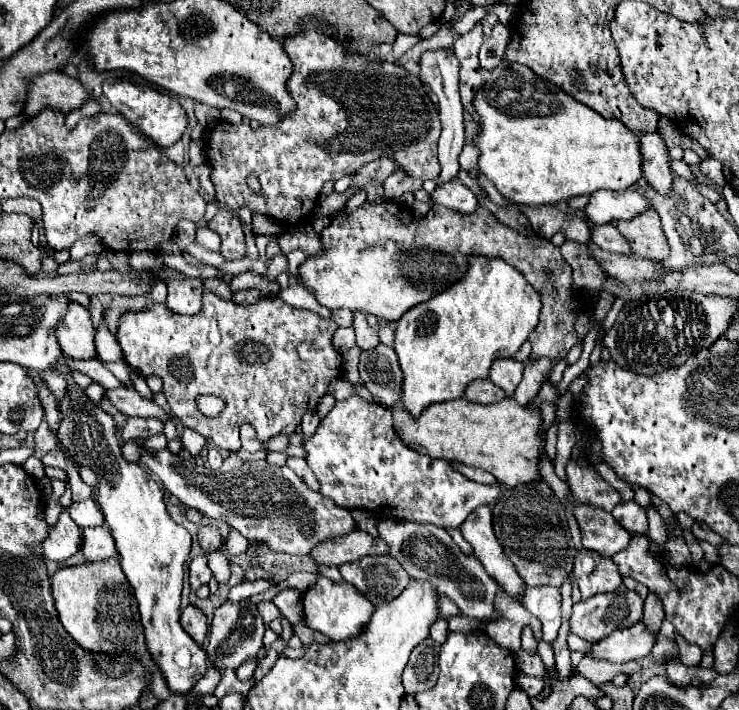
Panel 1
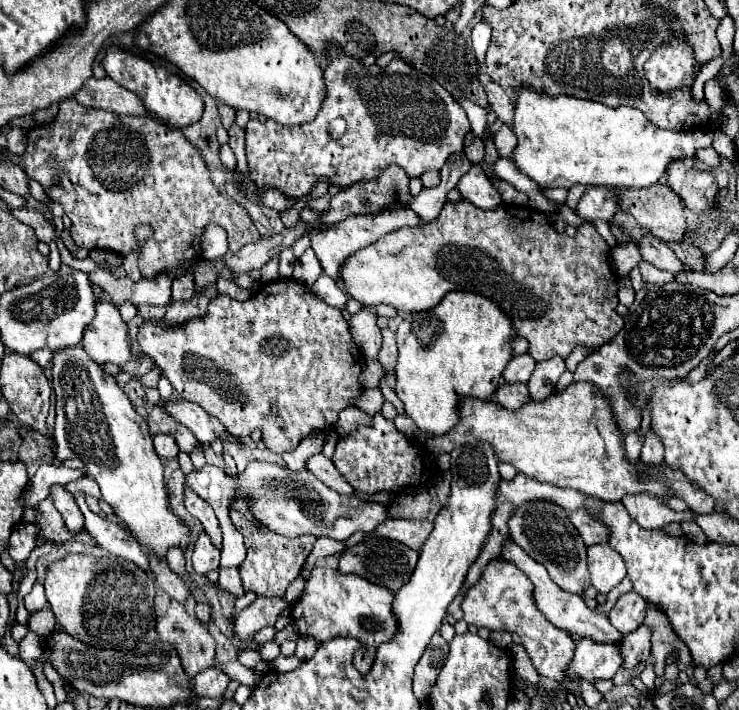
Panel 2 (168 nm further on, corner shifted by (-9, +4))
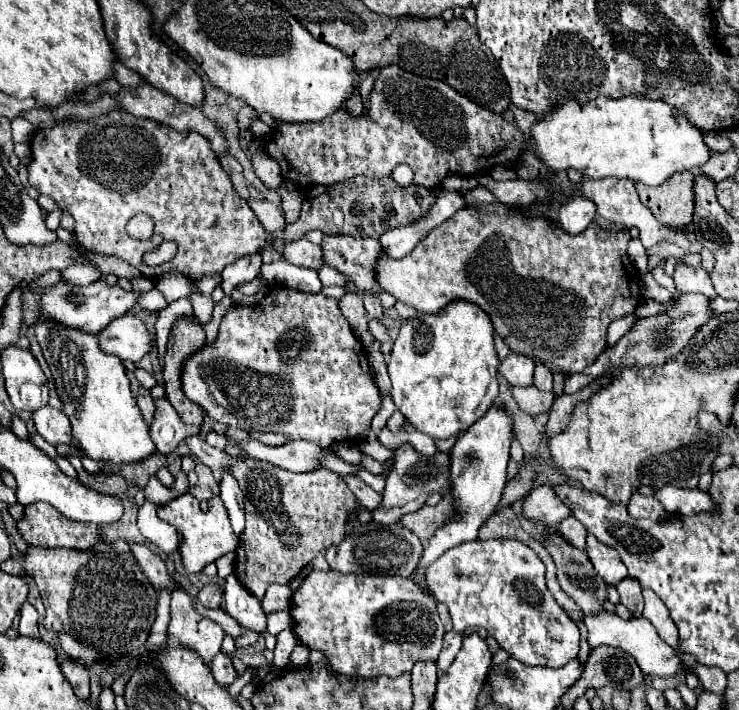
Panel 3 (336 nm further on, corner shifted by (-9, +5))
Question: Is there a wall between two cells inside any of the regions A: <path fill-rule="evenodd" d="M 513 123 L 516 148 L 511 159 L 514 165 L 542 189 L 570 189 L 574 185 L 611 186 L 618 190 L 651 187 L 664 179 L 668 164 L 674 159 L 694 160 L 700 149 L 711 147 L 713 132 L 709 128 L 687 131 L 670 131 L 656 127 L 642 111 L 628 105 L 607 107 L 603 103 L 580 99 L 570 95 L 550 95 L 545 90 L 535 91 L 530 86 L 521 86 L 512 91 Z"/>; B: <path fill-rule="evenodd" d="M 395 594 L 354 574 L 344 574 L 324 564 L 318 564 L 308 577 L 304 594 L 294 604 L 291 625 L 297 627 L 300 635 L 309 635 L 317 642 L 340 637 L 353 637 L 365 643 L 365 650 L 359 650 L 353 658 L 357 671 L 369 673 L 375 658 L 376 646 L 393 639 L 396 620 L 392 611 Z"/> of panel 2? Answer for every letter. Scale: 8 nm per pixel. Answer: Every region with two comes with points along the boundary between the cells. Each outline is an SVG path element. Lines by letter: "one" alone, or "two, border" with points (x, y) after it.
A: one
B: one

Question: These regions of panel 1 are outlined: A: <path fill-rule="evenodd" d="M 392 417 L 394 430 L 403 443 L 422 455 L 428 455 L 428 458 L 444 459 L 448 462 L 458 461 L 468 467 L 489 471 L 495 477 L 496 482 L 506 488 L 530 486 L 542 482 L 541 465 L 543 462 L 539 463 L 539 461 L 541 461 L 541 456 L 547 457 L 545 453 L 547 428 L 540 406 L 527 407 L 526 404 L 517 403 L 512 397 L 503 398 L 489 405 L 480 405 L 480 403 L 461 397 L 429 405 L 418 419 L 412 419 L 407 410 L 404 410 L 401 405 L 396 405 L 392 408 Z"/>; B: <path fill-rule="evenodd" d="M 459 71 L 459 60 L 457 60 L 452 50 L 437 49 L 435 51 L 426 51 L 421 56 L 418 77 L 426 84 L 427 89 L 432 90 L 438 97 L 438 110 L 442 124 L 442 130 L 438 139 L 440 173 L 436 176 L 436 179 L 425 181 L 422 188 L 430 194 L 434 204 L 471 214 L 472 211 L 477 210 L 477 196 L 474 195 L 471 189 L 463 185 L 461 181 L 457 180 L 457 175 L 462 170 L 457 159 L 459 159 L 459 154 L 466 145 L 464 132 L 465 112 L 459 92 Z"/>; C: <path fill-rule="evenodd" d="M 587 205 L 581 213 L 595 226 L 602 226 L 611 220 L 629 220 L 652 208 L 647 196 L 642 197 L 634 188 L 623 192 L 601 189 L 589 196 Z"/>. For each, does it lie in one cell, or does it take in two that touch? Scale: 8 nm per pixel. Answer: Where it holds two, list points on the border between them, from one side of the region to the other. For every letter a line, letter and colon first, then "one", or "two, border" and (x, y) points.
A: one
B: two, border (456, 180), (444, 182), (430, 194)
C: one

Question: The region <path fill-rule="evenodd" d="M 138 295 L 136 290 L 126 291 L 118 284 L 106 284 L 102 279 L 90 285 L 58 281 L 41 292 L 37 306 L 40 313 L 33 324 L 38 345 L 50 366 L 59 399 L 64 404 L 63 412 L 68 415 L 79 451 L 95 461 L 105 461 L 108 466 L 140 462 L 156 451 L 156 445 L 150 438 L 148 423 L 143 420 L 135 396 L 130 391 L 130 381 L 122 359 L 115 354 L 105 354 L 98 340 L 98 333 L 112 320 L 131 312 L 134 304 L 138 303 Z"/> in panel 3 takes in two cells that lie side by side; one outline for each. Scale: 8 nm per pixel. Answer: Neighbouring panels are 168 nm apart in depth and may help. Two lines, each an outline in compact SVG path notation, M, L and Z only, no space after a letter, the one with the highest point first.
M98 279L90 285L74 285L58 281L51 287L46 287L38 300L39 314L51 320L57 320L73 329L83 330L90 334L100 333L112 320L130 313L134 304L138 303L139 292L123 290L118 284L111 286Z
M41 314L36 317L33 328L79 451L95 461L105 461L108 466L140 462L156 451L148 423L143 420L130 391L122 359L115 354L105 354L98 335L73 329Z

